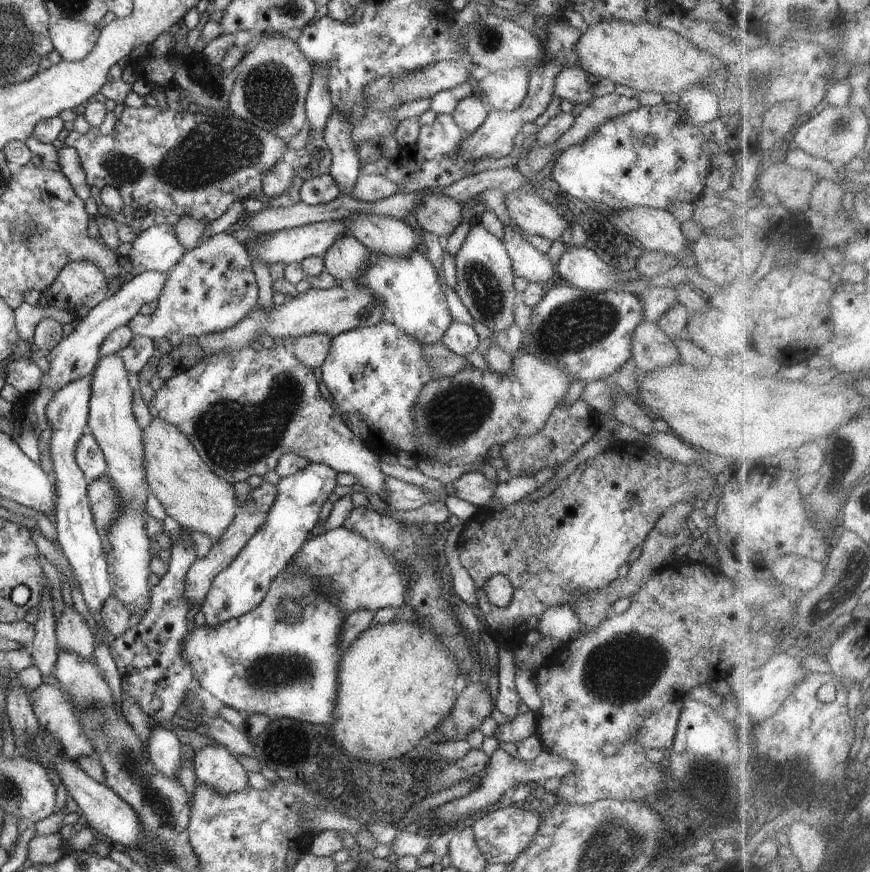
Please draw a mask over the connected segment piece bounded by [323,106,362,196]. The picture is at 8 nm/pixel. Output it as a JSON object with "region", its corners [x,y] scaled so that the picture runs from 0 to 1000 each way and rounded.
{"region":[[[383,122],[371,147],[374,164],[382,175],[378,200],[389,210],[393,224],[400,225],[414,202],[416,186],[410,175],[410,165],[405,161],[403,149],[401,138]]]}

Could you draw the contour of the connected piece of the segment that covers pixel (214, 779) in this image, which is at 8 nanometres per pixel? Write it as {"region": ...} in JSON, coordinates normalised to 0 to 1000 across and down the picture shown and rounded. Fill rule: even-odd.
{"region":[[[256,853],[238,856],[222,869],[228,900],[252,905],[253,909],[275,907],[285,901],[285,886]]]}

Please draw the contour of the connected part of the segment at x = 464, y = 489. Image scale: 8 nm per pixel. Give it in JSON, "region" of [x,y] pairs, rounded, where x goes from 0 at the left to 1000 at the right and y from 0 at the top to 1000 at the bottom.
{"region":[[[553,541],[533,542],[522,553],[523,569],[546,580],[555,579],[567,568],[572,553],[562,555]]]}

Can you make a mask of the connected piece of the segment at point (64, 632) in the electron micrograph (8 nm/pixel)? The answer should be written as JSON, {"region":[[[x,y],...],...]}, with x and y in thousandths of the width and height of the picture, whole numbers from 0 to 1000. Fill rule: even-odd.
{"region":[[[85,695],[74,696],[69,709],[64,711],[63,726],[69,744],[76,744],[98,756],[108,755],[110,734],[99,709]]]}

